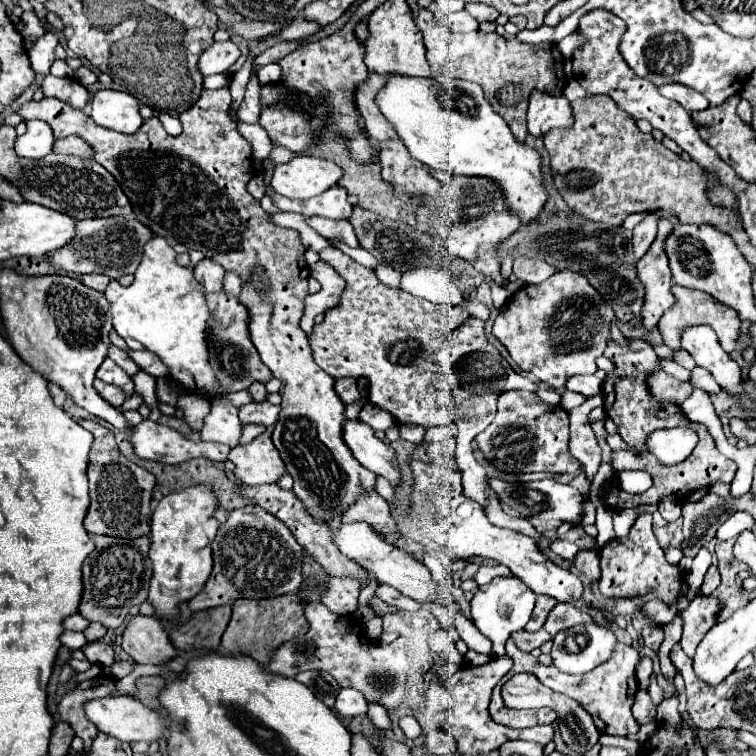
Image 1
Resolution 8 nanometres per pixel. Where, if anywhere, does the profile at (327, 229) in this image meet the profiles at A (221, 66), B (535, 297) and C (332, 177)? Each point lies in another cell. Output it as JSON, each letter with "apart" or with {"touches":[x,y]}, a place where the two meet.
{"A":"apart","B":"apart","C":"apart"}

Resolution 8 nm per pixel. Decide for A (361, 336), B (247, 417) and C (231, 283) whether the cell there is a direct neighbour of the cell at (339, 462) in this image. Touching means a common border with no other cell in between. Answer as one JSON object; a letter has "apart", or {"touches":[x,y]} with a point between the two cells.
{"A":{"touches":[315,360]},"B":{"touches":[278,415]},"C":{"touches":[239,279]}}

